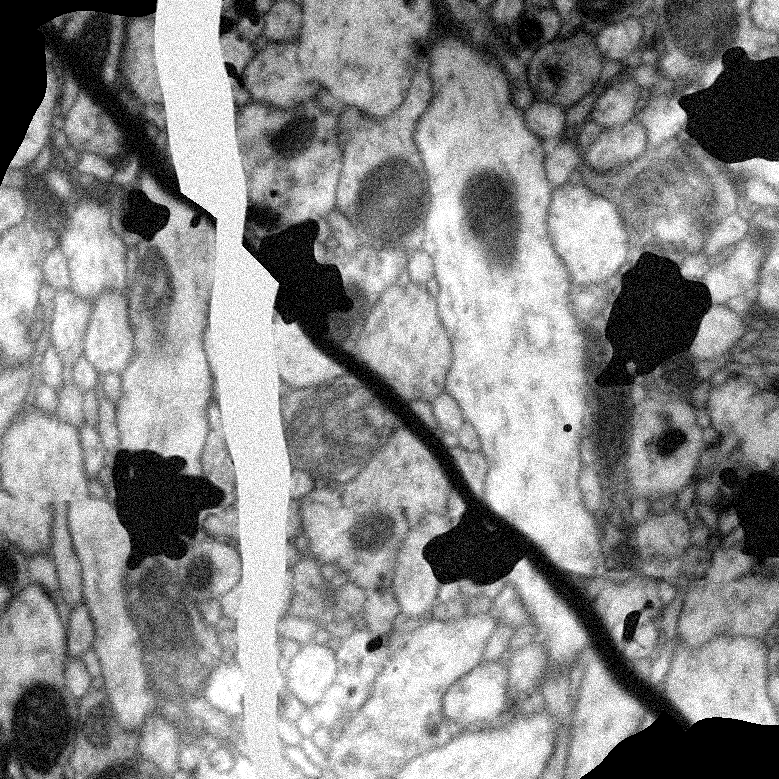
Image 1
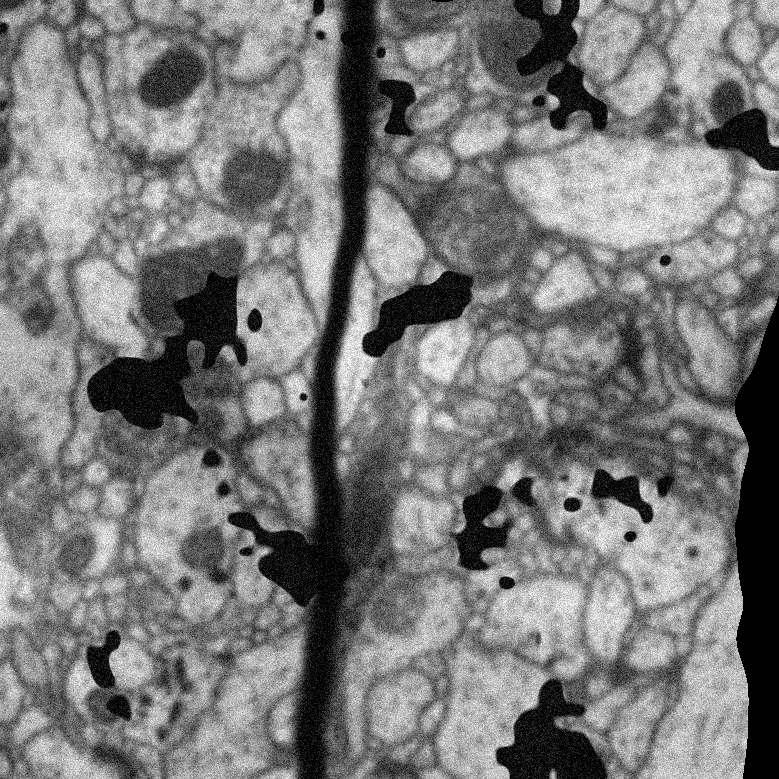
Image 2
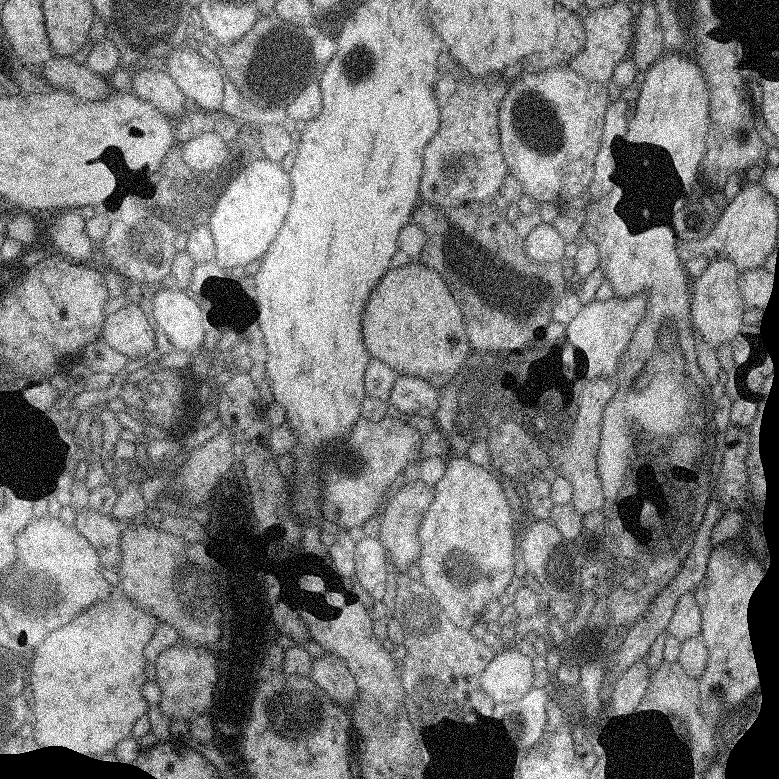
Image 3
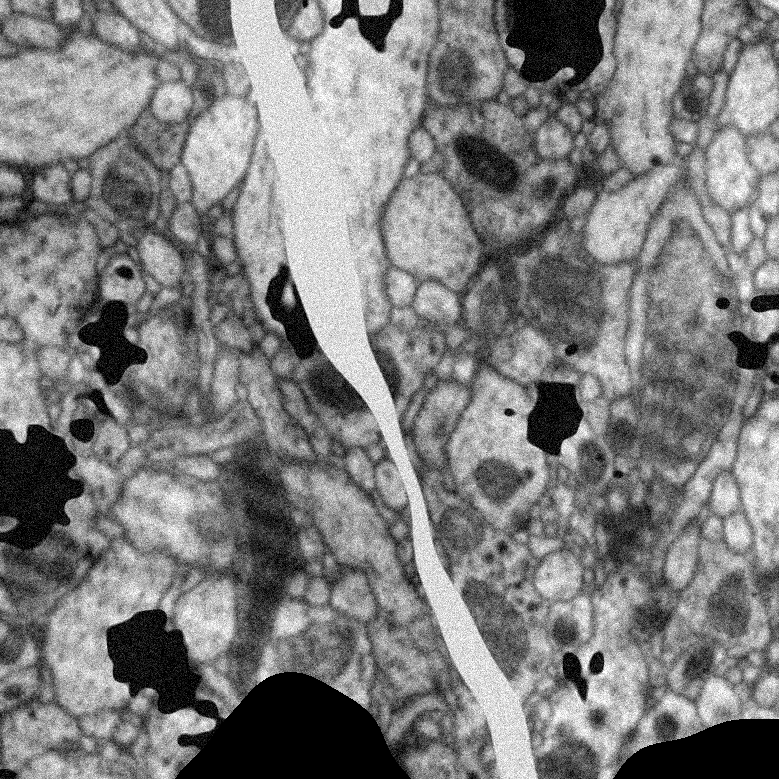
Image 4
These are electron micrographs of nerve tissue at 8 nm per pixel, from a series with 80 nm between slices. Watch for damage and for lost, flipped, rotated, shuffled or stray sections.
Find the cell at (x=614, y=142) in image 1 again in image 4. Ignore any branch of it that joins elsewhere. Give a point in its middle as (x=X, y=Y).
(x=173, y=103)

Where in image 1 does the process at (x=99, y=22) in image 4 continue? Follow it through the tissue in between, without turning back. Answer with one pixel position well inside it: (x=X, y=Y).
(x=663, y=116)

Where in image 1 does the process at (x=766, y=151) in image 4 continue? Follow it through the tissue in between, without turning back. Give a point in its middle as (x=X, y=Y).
(x=71, y=316)

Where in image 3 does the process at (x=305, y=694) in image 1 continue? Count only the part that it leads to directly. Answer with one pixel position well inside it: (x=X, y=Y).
(x=508, y=678)

